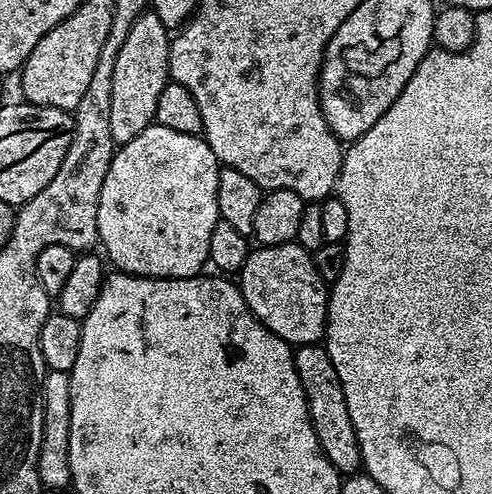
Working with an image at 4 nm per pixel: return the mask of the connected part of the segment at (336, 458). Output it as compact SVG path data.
M314 343L297 346L294 354L298 377L302 381L302 389L308 398L308 412L326 457L341 473L359 472L362 464L358 437L354 433L354 425L350 421L350 413L346 409L346 397L342 393L342 385L338 381L338 372L334 370L334 361L330 361L328 351L324 346Z

